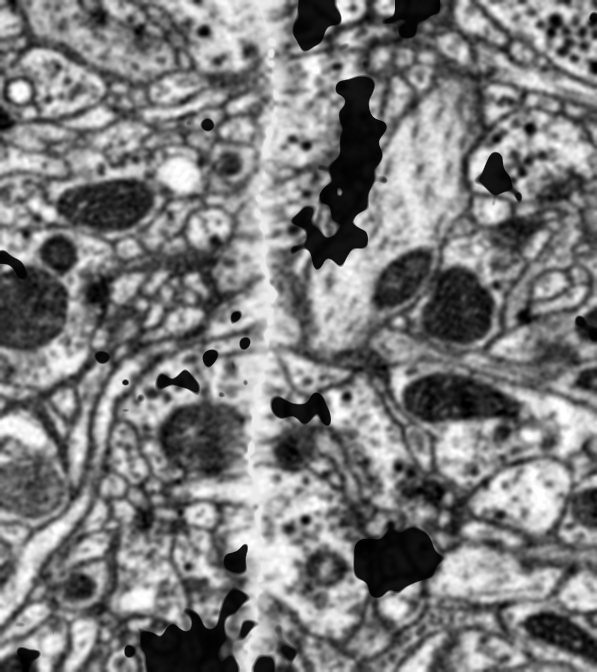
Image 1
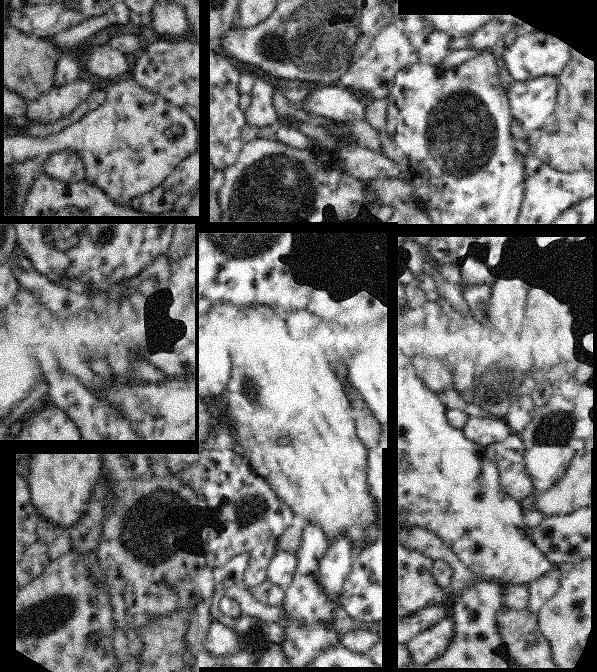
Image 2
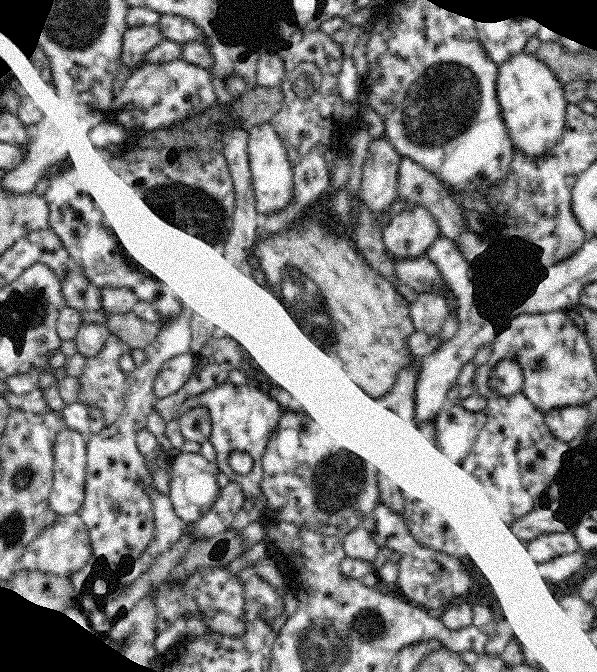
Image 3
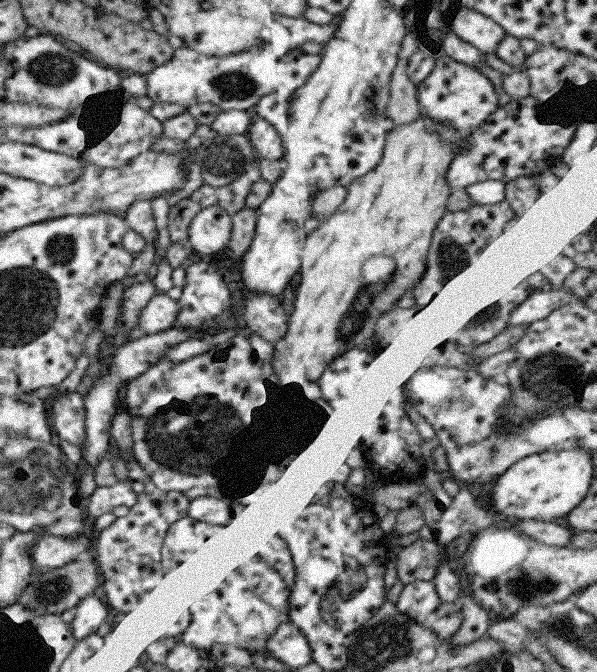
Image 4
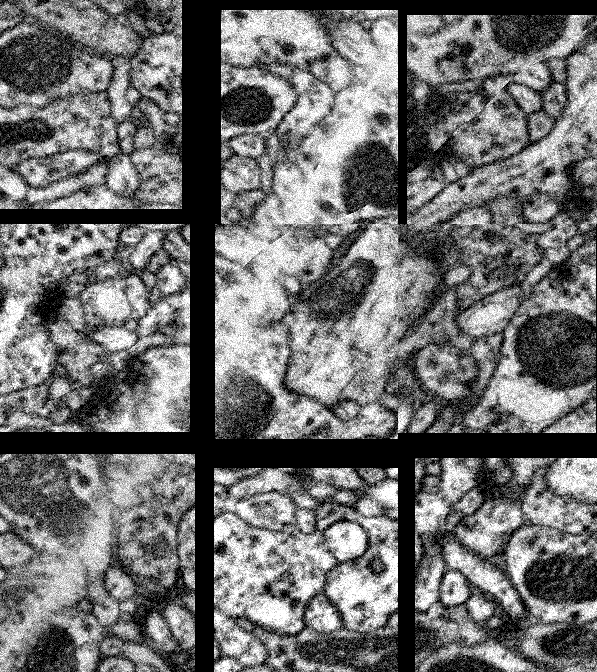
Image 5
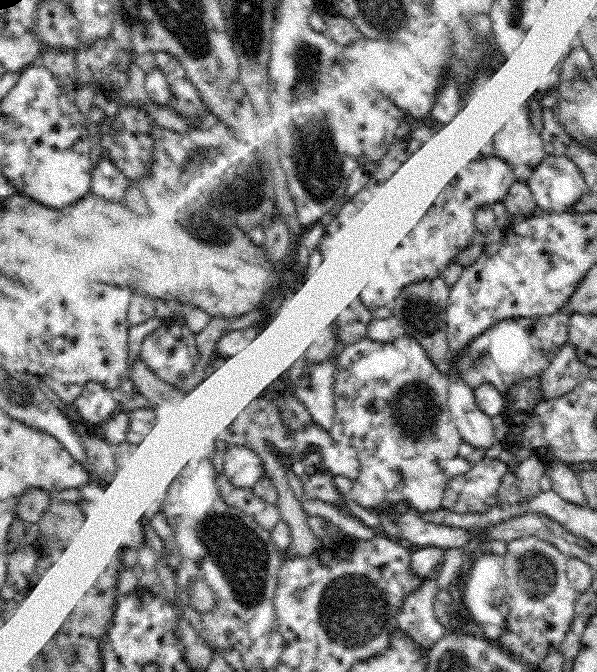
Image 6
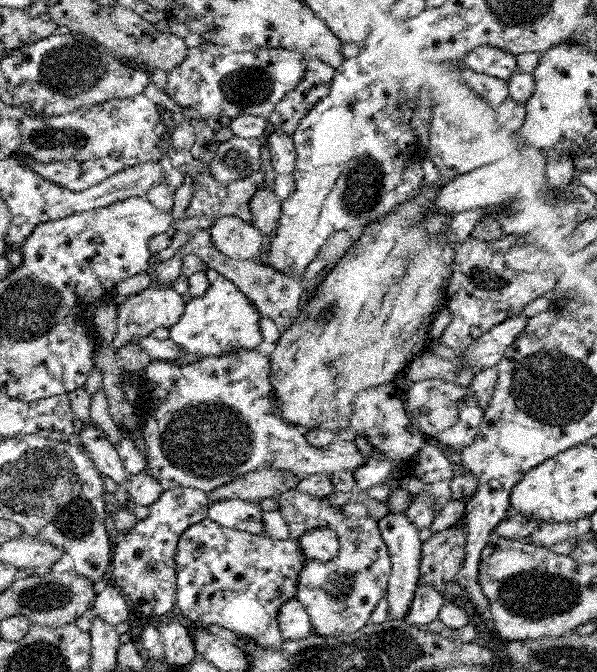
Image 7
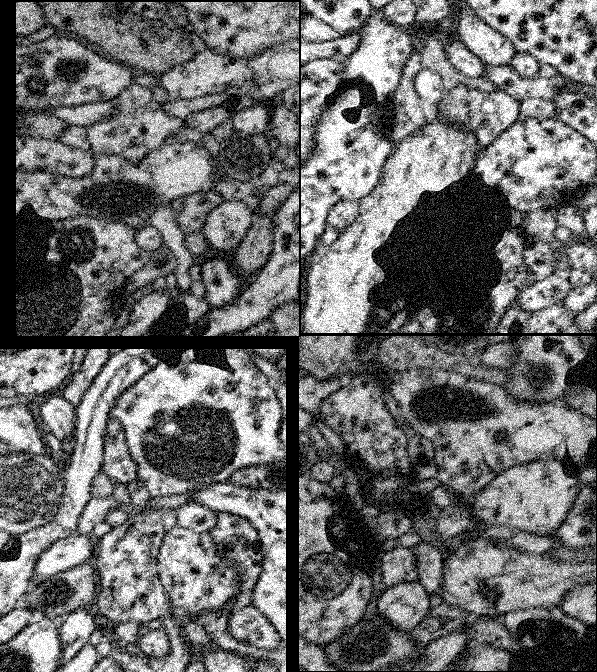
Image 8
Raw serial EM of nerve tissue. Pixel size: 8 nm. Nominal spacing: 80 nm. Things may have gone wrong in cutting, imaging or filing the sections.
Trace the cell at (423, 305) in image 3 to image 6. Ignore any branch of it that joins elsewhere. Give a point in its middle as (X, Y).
(392, 429)

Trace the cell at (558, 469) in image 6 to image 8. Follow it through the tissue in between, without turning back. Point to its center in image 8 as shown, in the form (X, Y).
(62, 555)

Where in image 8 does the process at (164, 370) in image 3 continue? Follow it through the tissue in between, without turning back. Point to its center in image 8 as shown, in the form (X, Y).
(226, 225)

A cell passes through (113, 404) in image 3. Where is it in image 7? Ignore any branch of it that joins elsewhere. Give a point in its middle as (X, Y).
(208, 199)

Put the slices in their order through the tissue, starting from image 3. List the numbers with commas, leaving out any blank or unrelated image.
3, 5, 7, 2, 4, 8, 1, 6

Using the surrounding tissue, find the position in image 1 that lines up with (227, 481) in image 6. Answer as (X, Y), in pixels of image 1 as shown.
(191, 207)

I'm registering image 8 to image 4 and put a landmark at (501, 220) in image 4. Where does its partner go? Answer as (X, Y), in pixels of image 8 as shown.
(520, 248)

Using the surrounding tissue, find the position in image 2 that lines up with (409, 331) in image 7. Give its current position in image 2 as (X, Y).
(252, 439)

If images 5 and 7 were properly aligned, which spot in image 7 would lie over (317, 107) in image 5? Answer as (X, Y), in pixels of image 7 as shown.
(316, 87)

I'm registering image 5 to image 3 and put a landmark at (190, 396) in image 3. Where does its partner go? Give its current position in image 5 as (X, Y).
(228, 273)

